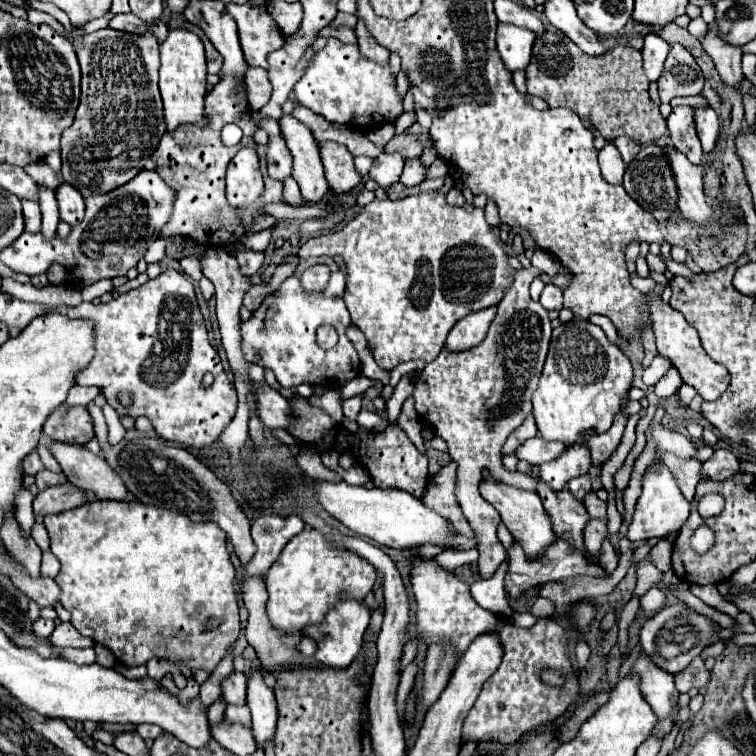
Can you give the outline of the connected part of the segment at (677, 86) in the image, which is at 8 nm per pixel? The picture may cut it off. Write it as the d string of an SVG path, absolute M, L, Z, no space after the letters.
M674 44L658 80L662 102L670 102L674 96L696 96L702 92L702 86L704 76L694 56L682 44Z

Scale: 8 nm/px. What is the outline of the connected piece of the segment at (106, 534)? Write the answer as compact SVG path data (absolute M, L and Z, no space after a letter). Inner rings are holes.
M94 500L84 506L78 506L74 510L68 510L64 514L48 514L44 516L44 524L50 536L50 548L54 556L60 560L62 568L58 576L54 578L60 588L60 602L62 606L72 614L72 626L86 638L92 638L94 642L106 646L112 650L116 660L126 666L140 666L146 664L150 658L168 658L178 664L182 670L186 668L202 668L206 672L212 672L222 656L226 654L228 646L238 638L240 634L240 618L238 618L238 602L236 602L236 590L234 590L234 566L230 562L230 554L226 550L226 534L222 528L218 528L214 522L192 522L190 518L178 514L176 510L158 510L158 506L146 506L138 500L132 502L114 502L114 500ZM208 618L222 620L222 626L216 630L206 628Z

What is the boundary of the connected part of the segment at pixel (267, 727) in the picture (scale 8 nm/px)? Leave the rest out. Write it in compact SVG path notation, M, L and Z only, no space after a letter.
M262 666L254 668L248 678L248 706L252 710L252 732L260 746L274 738L278 710L272 688L264 684Z

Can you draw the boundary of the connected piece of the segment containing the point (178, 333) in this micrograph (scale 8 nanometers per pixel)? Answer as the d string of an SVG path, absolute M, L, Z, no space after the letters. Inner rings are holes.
M166 270L158 278L148 280L138 290L130 290L118 298L114 298L108 304L94 306L92 302L82 302L76 308L48 308L48 314L64 314L70 318L86 318L94 320L94 334L96 334L96 356L92 358L90 366L76 374L76 382L80 386L96 386L104 390L106 402L120 414L120 416L146 416L152 420L154 430L158 436L170 442L182 442L192 448L204 448L210 446L214 440L218 440L220 432L232 422L238 406L236 390L230 384L220 356L214 350L214 346L208 340L208 332L204 326L204 318L198 310L196 294L192 282L176 272ZM204 374L214 374L212 386L204 386L202 378ZM128 390L132 394L132 406L122 408L118 404L118 392Z

